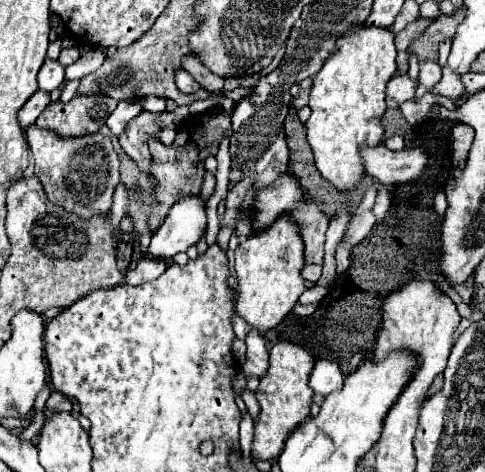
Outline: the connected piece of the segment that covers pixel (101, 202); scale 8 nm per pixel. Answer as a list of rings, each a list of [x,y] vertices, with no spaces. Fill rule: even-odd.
[[[31,125],[27,129],[27,141],[35,159],[35,175],[43,183],[51,203],[61,205],[81,219],[109,213],[111,197],[119,183],[119,157],[109,137],[93,133],[75,139],[59,139],[53,131]]]

